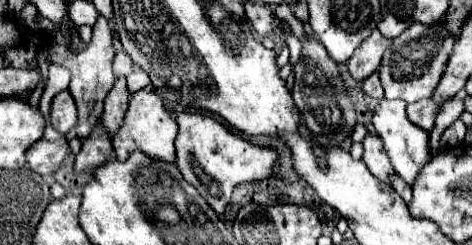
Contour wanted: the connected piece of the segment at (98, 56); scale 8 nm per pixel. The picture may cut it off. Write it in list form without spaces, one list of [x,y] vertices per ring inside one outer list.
[[[99,17],[99,21],[93,27],[91,43],[77,55],[71,55],[63,45],[51,45],[49,53],[51,53],[53,63],[67,67],[71,71],[71,83],[69,83],[67,91],[73,95],[73,99],[77,103],[77,111],[79,111],[79,123],[75,127],[75,133],[79,139],[85,139],[93,131],[93,127],[97,127],[97,123],[103,115],[105,95],[109,93],[109,89],[115,83],[115,75],[111,71],[111,61],[115,55],[113,45],[111,45],[111,25],[107,23],[105,17]]]

